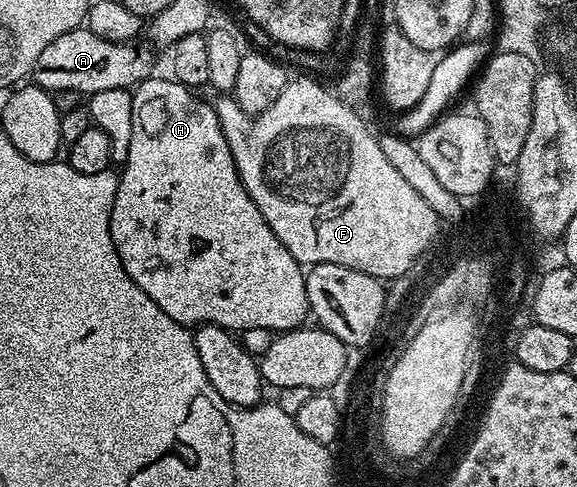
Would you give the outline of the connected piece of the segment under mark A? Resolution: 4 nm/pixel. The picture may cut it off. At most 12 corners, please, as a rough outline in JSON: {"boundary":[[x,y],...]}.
{"boundary":[[87,28],[50,40],[35,85],[90,96],[135,87],[152,54]]}

